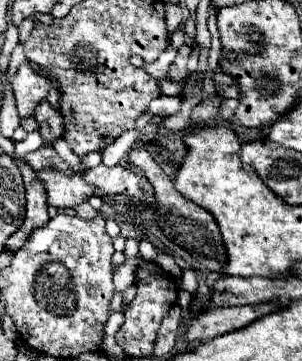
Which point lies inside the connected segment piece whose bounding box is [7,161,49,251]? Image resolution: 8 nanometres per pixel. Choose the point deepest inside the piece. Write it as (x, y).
(37, 215)

